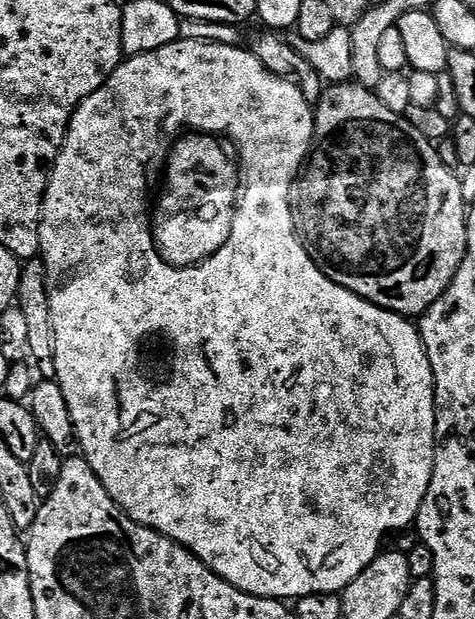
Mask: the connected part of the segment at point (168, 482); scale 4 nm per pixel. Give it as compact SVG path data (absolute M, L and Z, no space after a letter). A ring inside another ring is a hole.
M180 39L180 41L178 41L178 42L175 42L175 43L171 43L171 44L167 44L167 46L166 46L166 47L163 47L163 48L159 48L159 50L158 50L158 51L153 51L153 52L147 52L147 53L146 53L146 54L141 54L141 55L135 55L135 56L133 56L133 57L126 57L126 58L125 58L125 59L124 59L124 61L122 61L122 63L121 63L121 65L120 65L120 66L118 66L118 68L117 68L117 71L115 71L115 72L114 72L114 74L113 74L113 75L112 75L112 76L110 76L110 77L109 77L109 79L107 79L107 81L106 81L106 82L104 82L104 83L103 83L103 84L102 84L102 85L101 85L101 87L99 87L99 89L97 89L97 91L96 91L96 92L95 92L95 93L94 93L94 94L92 94L92 96L90 96L90 97L89 97L89 98L88 98L88 99L87 99L87 100L83 100L83 101L82 101L82 102L81 102L81 103L80 103L80 104L78 104L78 105L77 105L77 111L76 111L76 112L74 112L74 114L73 114L73 118L72 118L72 120L70 120L70 122L69 122L69 131L67 131L67 133L65 133L65 142L64 142L64 144L62 144L62 145L61 145L61 151L60 151L60 152L59 152L59 156L58 156L58 157L57 157L57 160L56 160L56 162L54 162L54 163L53 163L53 165L52 165L52 167L51 167L51 169L50 169L50 170L49 170L49 183L48 183L48 184L47 184L47 188L46 188L46 189L45 189L45 199L44 199L44 200L43 200L43 204L42 204L42 205L41 205L41 227L40 227L40 228L39 228L39 236L40 236L40 237L41 237L41 252L40 252L40 255L39 255L39 258L40 258L40 259L41 259L41 261L42 261L42 262L44 262L44 264L45 264L45 268L46 268L46 290L47 290L47 292L48 292L48 293L49 293L49 298L50 298L50 306L51 306L51 324L52 324L52 325L53 325L53 356L54 356L54 364L55 364L55 372L56 372L56 373L57 373L57 376L56 376L56 379L55 379L55 380L56 380L56 381L57 381L57 383L58 383L58 384L59 384L59 388L63 388L63 400L67 400L67 408L71 408L71 420L72 420L72 421L73 421L73 423L74 423L74 424L75 424L75 432L76 432L76 433L77 433L77 445L78 445L78 447L79 447L79 450L80 450L80 453L81 453L81 454L82 454L82 455L83 455L83 457L84 457L84 459L85 459L85 461L86 461L86 462L88 462L88 464L89 464L89 466L90 466L90 467L91 467L91 468L92 468L92 469L93 469L93 471L94 471L94 472L95 472L95 476L99 476L99 480L100 480L100 481L101 481L101 483L102 483L102 484L103 484L103 488L107 488L107 492L108 492L108 493L109 493L109 495L111 495L111 496L112 496L112 498L113 498L113 499L114 499L114 500L116 500L116 501L117 501L117 502L118 502L118 504L119 504L119 505L120 505L120 506L121 506L121 508L122 508L122 510L124 510L124 511L125 511L125 514L126 514L126 515L127 515L127 516L131 516L131 517L132 517L132 518L134 518L134 519L135 519L135 521L136 521L136 522L138 522L138 523L139 523L139 524L143 524L143 525L144 525L144 526L146 526L146 527L147 527L147 528L151 528L151 529L152 529L152 530L154 530L154 531L155 531L155 532L159 532L159 533L160 533L160 534L162 534L162 535L163 535L163 536L167 536L167 537L168 537L168 538L170 538L170 539L171 539L171 540L175 540L175 541L176 541L176 542L178 542L178 544L179 544L179 545L181 545L181 546L182 546L182 547L183 547L183 548L187 548L187 549L188 549L188 550L190 550L190 552L192 552L192 554L194 554L194 556L195 556L195 557L197 557L197 558L198 558L198 559L199 559L199 561L200 561L200 562L202 562L202 563L203 563L203 564L207 564L207 568L211 568L211 569L212 569L212 570L214 570L214 572L216 572L216 574L217 574L217 575L219 575L219 576L220 576L220 577L221 577L221 578L222 578L222 579L223 579L223 580L227 580L227 584L231 584L231 585L232 585L232 586L234 586L234 587L235 587L235 588L239 588L239 589L240 589L240 590L242 590L242 591L243 591L243 593L244 593L244 594L254 594L254 596L255 596L255 597L256 597L256 598L276 598L276 599L278 599L278 600L290 600L290 599L289 599L289 598L291 598L291 600L298 600L298 599L301 599L301 598L303 598L303 597L309 597L309 596L311 596L311 595L312 595L312 594L338 594L338 595L340 595L340 593L341 593L341 591L342 591L342 590L345 590L345 589L347 589L347 588L348 588L348 586L349 586L349 585L350 585L350 584L351 584L351 580L355 580L355 576L359 576L359 572L363 572L363 568L367 568L367 564L371 564L371 563L372 563L372 562L374 562L374 561L375 561L375 560L376 560L376 558L377 558L377 556L378 556L378 554L380 554L380 553L382 553L382 550L383 550L383 545L382 545L382 546L381 546L381 541L383 541L383 540L384 540L384 538L385 538L385 534L389 534L389 533L391 533L391 532L392 532L392 530L401 530L401 529L403 529L403 528L404 528L404 526L409 526L409 527L412 527L412 526L413 526L413 525L414 525L414 523L416 523L416 521L417 521L417 513L418 513L418 512L419 512L419 508L420 508L420 507L421 507L421 505L422 505L422 504L423 504L423 496L427 496L427 488L428 488L428 487L429 487L429 485L430 485L430 484L431 484L431 480L432 480L432 479L433 479L433 457L434 457L434 456L435 456L435 448L436 448L436 447L437 447L437 433L436 433L436 432L435 432L435 424L436 424L436 423L437 423L437 409L436 409L436 408L435 408L435 384L434 384L434 383L433 383L433 373L432 373L432 372L431 372L431 360L430 360L430 359L429 359L429 357L428 357L428 356L427 356L427 352L426 352L426 351L425 351L425 345L424 345L424 344L423 344L423 340L422 340L422 339L421 339L421 331L420 331L420 329L418 329L418 327L417 327L417 326L416 326L416 325L414 325L414 323L413 323L413 322L412 322L412 321L410 321L410 319L407 319L407 318L404 318L404 316L403 316L403 315L402 315L402 314L396 314L396 313L395 313L395 311L393 311L393 310L384 310L384 309L383 309L383 308L379 308L379 307L378 307L378 306L376 306L376 305L375 305L375 304L371 304L371 303L370 303L370 302L368 302L368 301L367 301L367 300L363 300L363 299L362 299L362 298L360 298L360 297L359 297L359 296L355 296L355 292L351 292L351 291L350 291L350 290L348 290L348 289L347 289L347 288L343 288L343 287L342 287L342 286L340 286L340 285L339 285L339 284L335 284L335 283L334 283L334 282L333 282L333 281L332 281L332 280L331 280L331 279L329 279L329 278L328 278L328 277L327 277L327 276L326 276L326 275L325 275L325 274L324 274L324 272L322 272L322 271L321 271L321 269L319 269L319 268L318 268L318 267L317 267L317 266L316 266L316 264L315 264L315 263L313 263L313 257L312 257L312 256L310 256L310 255L309 255L309 251L308 251L308 250L306 250L306 248L305 248L305 243L304 243L304 242L302 242L302 241L301 241L301 239L300 239L300 237L299 237L299 231L298 231L298 229L297 229L297 224L296 224L296 222L294 222L294 220L293 220L293 205L291 205L291 203L289 203L289 193L290 193L290 192L292 192L292 190L293 190L293 183L294 183L294 182L296 182L296 181L298 181L298 178L299 178L299 175L300 175L300 173L301 173L301 171L302 171L302 169L303 169L303 167L304 167L304 165L305 165L305 163L306 163L306 161L307 161L307 159L308 159L308 156L309 156L309 151L310 151L310 149L311 149L311 147L312 147L312 145L313 145L313 119L314 119L314 117L315 117L315 110L314 110L314 107L313 107L313 106L312 106L312 105L311 105L311 103L310 103L310 102L308 102L308 101L307 101L307 100L303 100L303 92L299 92L299 88L295 88L295 84L287 84L287 80L283 80L283 79L282 79L282 78L280 78L280 77L279 77L279 76L275 76L275 75L274 75L274 74L272 74L272 73L271 73L271 72L267 72L267 68L263 68L263 64L262 64L262 63L261 63L261 62L260 62L260 61L259 61L259 60L258 60L258 59L257 59L257 58L256 58L256 57L255 57L255 56L254 56L254 54L253 54L253 52L252 52L252 49L249 49L249 48L245 48L245 50L241 50L241 49L242 49L242 47L241 47L241 46L240 46L240 45L225 45L225 44L223 44L223 43L217 43L217 42L200 42L200 41L199 41L199 40L191 40L191 39Z

